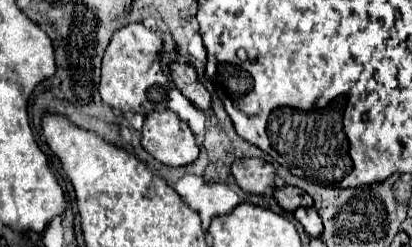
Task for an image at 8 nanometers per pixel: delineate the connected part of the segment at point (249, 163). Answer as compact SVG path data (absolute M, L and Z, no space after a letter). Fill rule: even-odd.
M258 157L238 159L232 163L232 175L244 191L258 195L258 193L264 193L266 189L274 187L276 169Z

